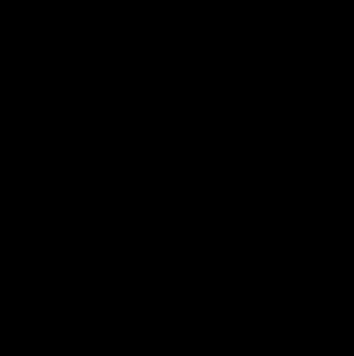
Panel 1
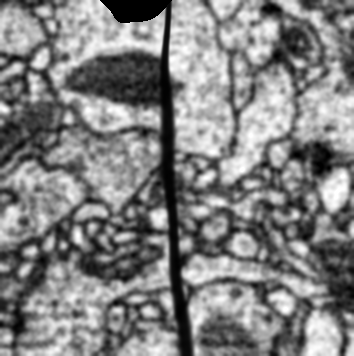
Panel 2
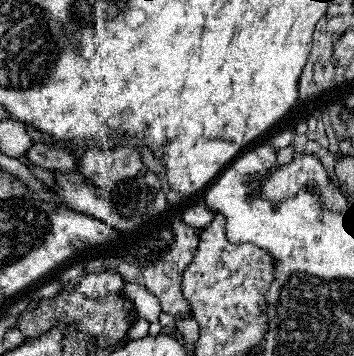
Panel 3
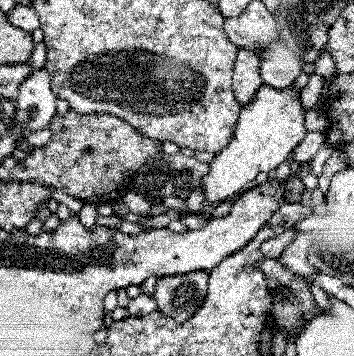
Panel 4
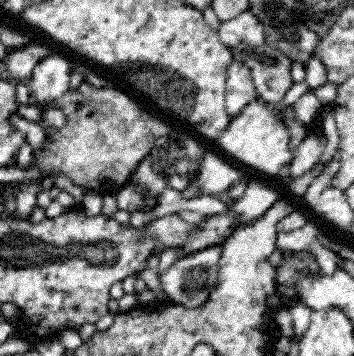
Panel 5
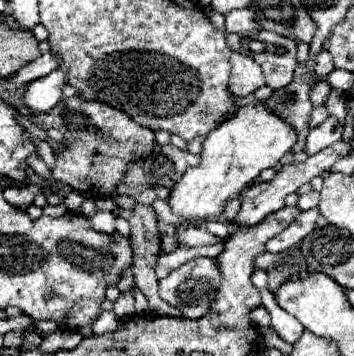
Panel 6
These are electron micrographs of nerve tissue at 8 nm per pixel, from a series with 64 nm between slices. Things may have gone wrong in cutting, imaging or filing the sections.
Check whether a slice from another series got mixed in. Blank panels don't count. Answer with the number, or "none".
3

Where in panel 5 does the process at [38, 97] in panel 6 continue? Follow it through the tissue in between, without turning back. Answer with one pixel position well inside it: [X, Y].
[50, 80]

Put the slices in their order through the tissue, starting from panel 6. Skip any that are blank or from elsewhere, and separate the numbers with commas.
6, 5, 4, 2

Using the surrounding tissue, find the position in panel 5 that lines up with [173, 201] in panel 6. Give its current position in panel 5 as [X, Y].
[182, 185]

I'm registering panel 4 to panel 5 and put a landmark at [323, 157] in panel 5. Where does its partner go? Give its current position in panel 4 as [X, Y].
[332, 141]

